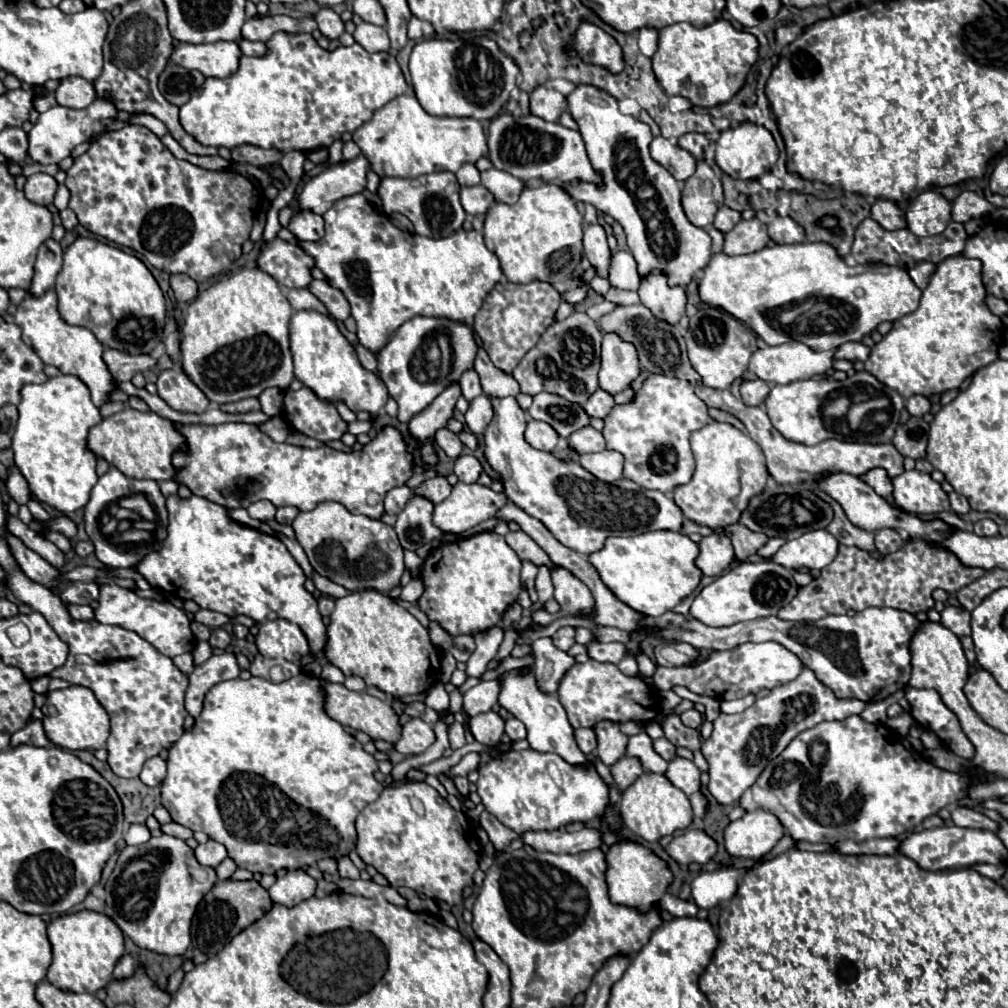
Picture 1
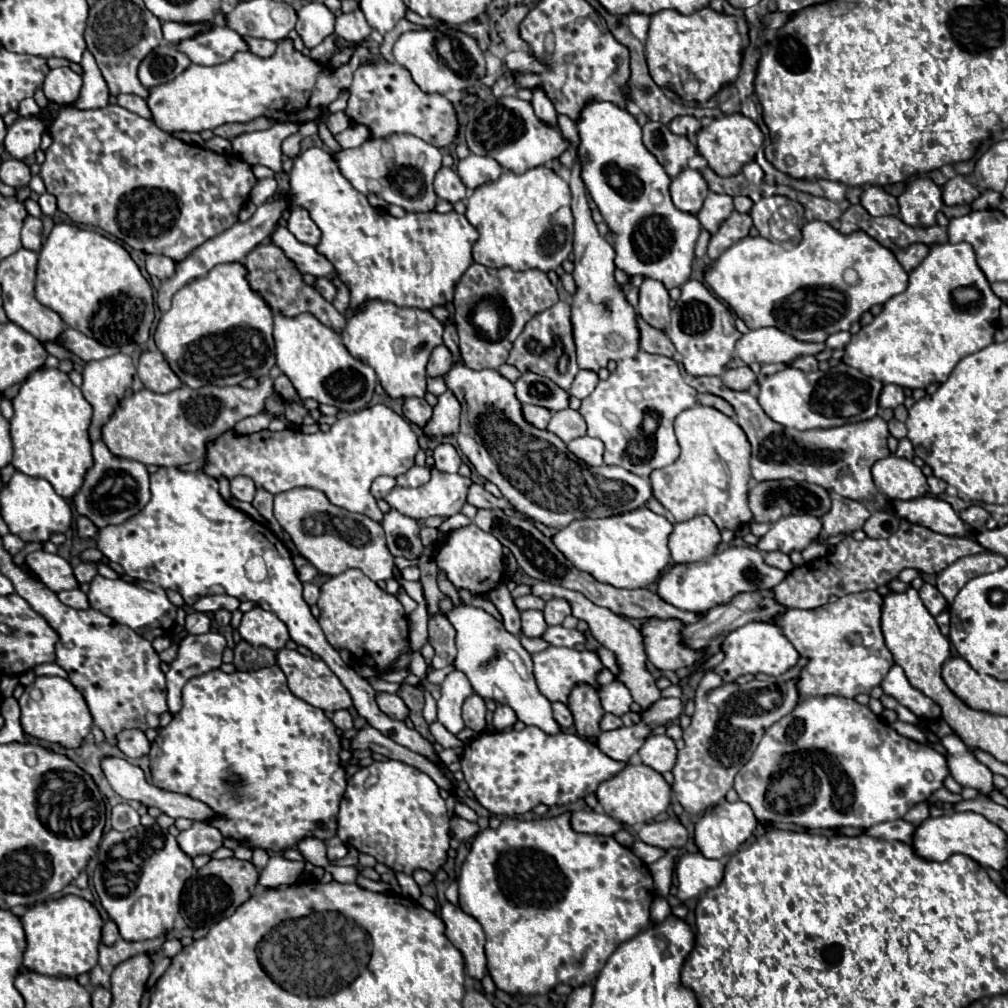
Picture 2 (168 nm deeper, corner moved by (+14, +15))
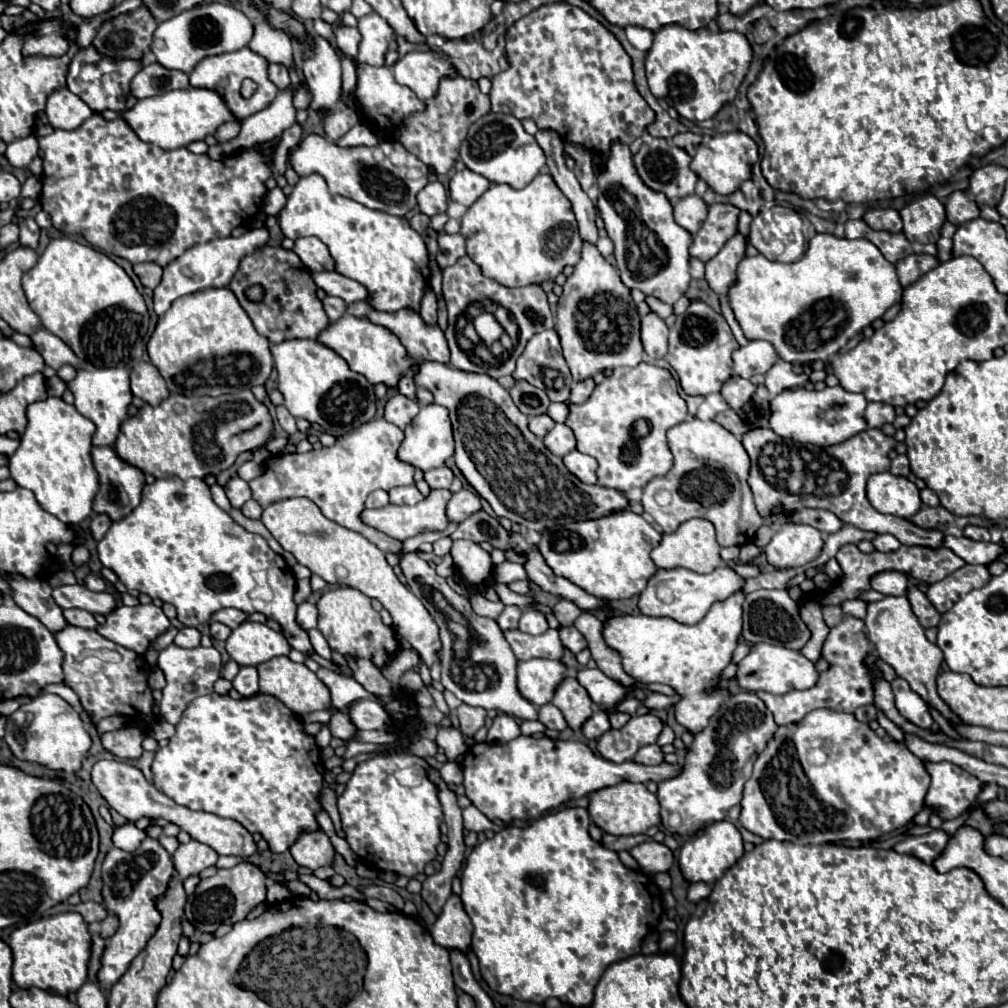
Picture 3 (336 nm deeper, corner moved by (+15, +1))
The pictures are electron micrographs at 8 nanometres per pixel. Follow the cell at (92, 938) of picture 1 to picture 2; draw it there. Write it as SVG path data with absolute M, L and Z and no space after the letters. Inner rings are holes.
M68 894L58 900L34 904L26 910L20 922L26 932L24 968L46 976L76 978L78 974L90 972L96 966L102 918L88 900Z

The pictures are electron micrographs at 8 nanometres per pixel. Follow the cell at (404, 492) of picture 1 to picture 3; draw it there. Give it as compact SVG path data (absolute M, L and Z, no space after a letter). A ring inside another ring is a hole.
M375 490L375 492L371 492L369 498L367 498L367 502L365 502L367 508L381 508L381 506L385 506L385 504L389 504L389 494L387 494L385 490Z

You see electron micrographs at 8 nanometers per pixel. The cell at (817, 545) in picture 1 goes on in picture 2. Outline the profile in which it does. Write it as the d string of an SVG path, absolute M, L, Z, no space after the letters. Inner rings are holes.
M784 516L770 526L770 530L760 538L758 550L764 552L784 552L790 554L792 550L804 550L812 540L818 538L822 530L822 522L816 516Z

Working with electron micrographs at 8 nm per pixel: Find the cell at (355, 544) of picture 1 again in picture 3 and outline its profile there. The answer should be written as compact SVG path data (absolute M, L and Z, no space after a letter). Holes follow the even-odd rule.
M287 498L275 502L263 510L261 522L283 546L283 550L291 552L299 564L307 566L327 584L351 586L361 590L369 598L377 598L385 606L385 610L389 610L395 632L401 634L421 654L421 658L429 668L433 666L433 662L437 660L435 652L441 648L437 624L433 622L421 600L397 580L385 554L373 542L325 518L323 512L317 508L317 504L313 504L309 498Z

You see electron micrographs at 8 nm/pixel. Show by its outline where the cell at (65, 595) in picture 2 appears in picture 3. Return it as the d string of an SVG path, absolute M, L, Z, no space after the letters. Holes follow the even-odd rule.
M69 608L69 610L63 610L63 616L69 624L73 626L79 626L79 628L95 628L97 626L97 620L91 612L87 610L79 610L79 608Z

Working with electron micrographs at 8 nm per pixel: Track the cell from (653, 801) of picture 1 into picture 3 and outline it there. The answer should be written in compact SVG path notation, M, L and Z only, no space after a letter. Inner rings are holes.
M621 782L617 786L609 786L605 790L599 790L597 794L589 796L589 816L593 822L607 834L613 836L629 836L629 834L645 834L651 826L661 824L661 804L655 794L647 790L645 784L633 784L633 782Z

